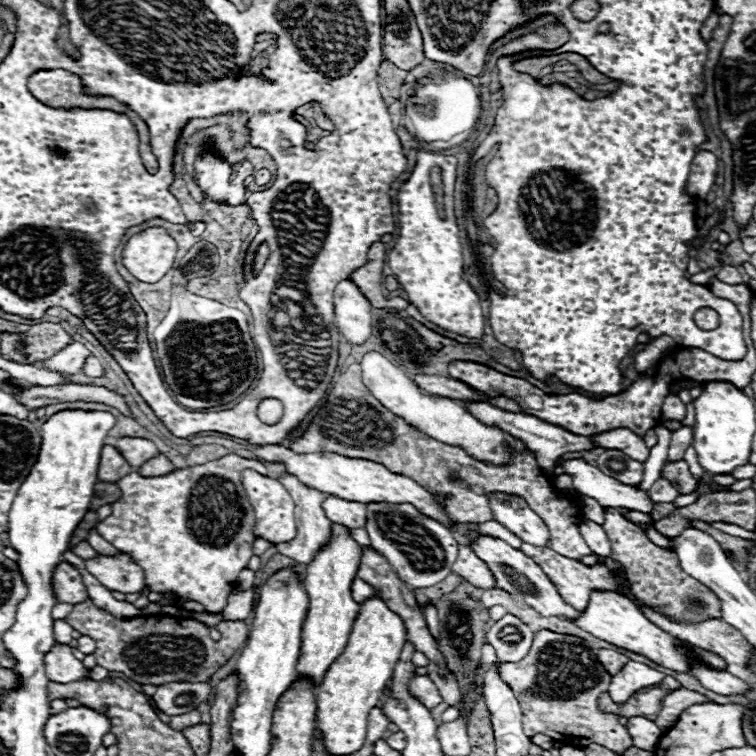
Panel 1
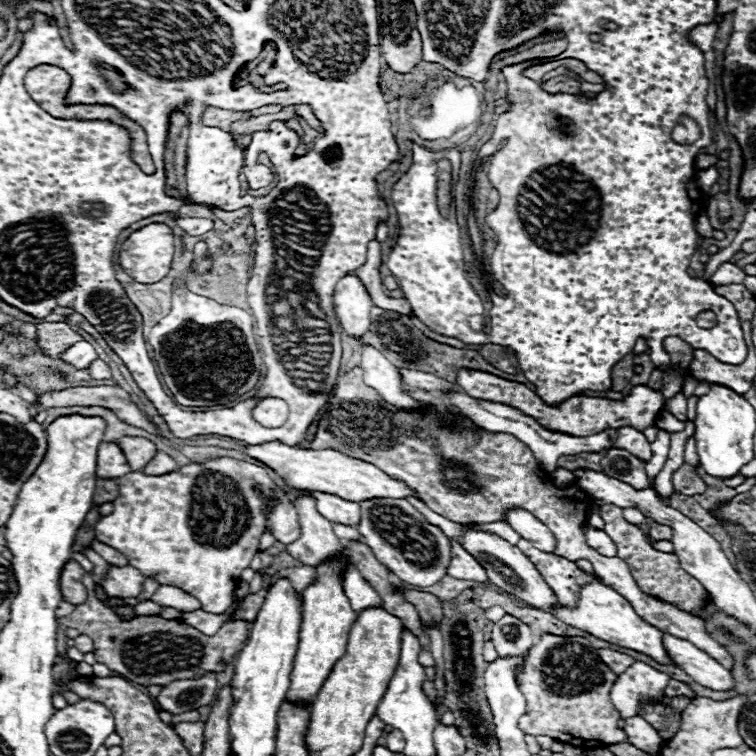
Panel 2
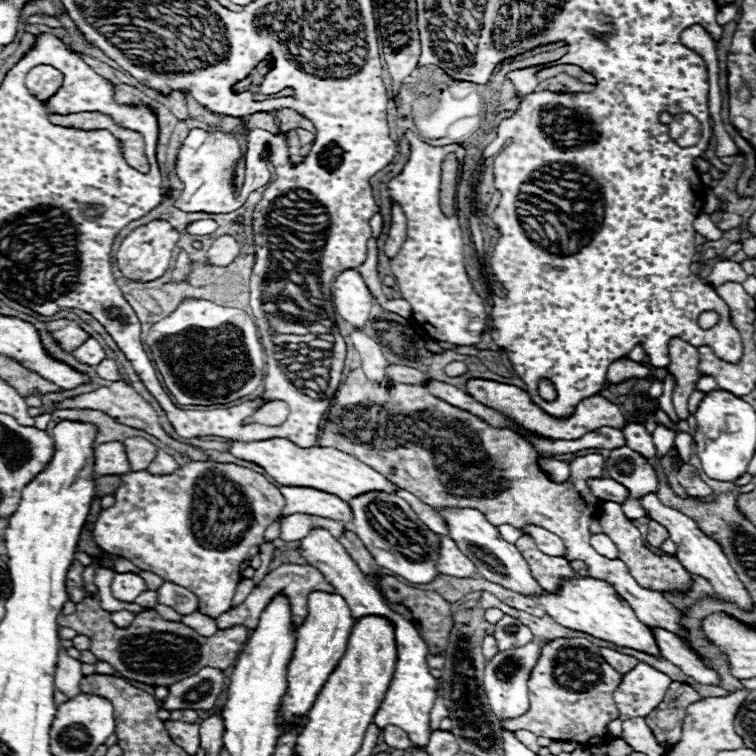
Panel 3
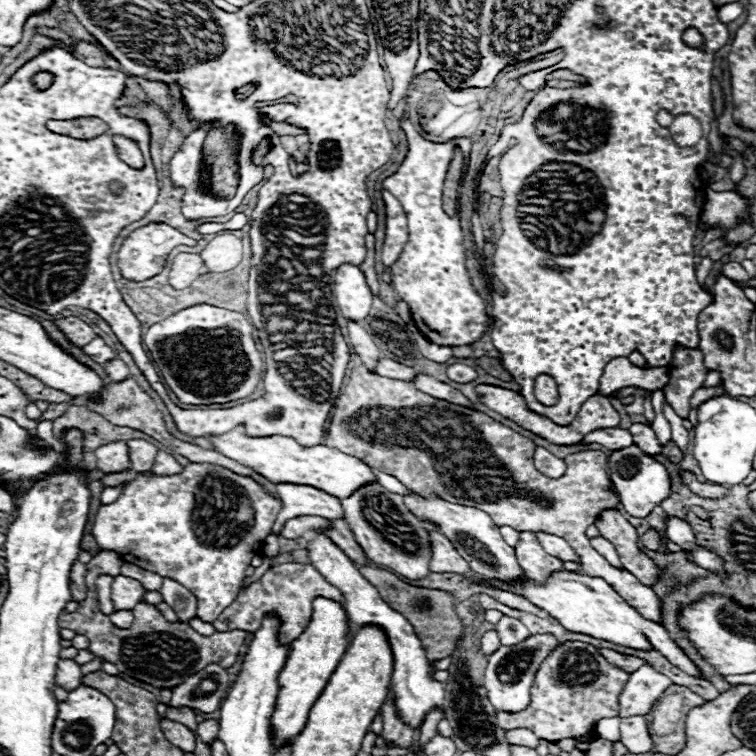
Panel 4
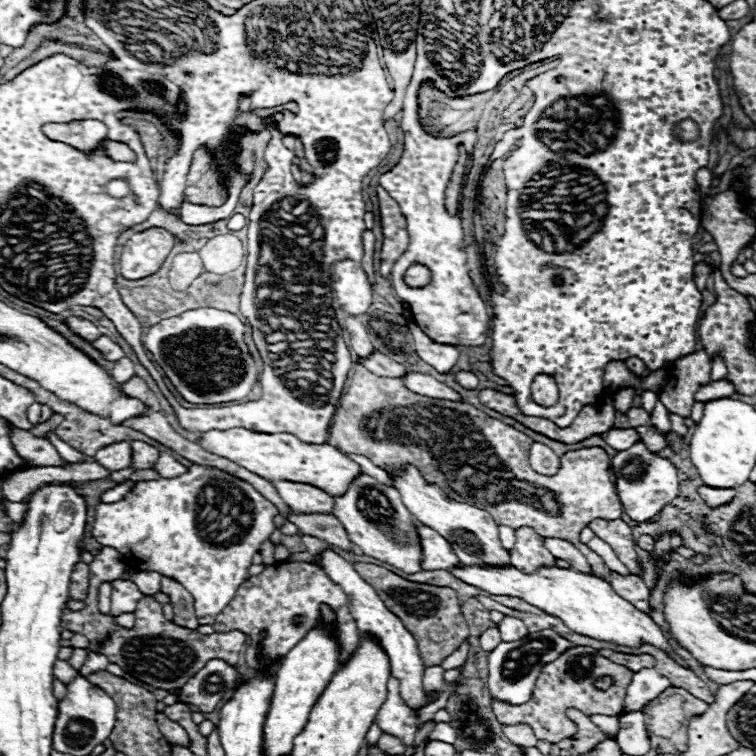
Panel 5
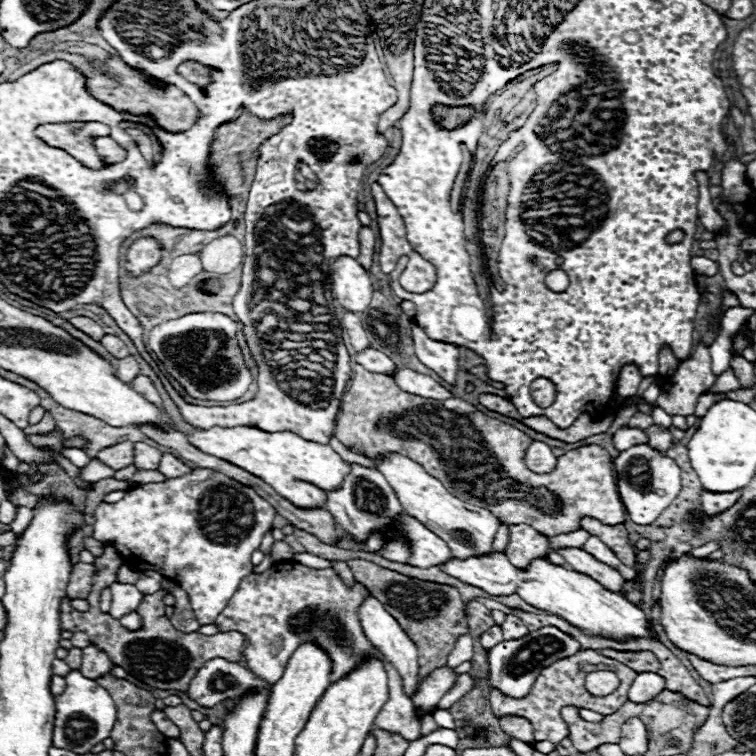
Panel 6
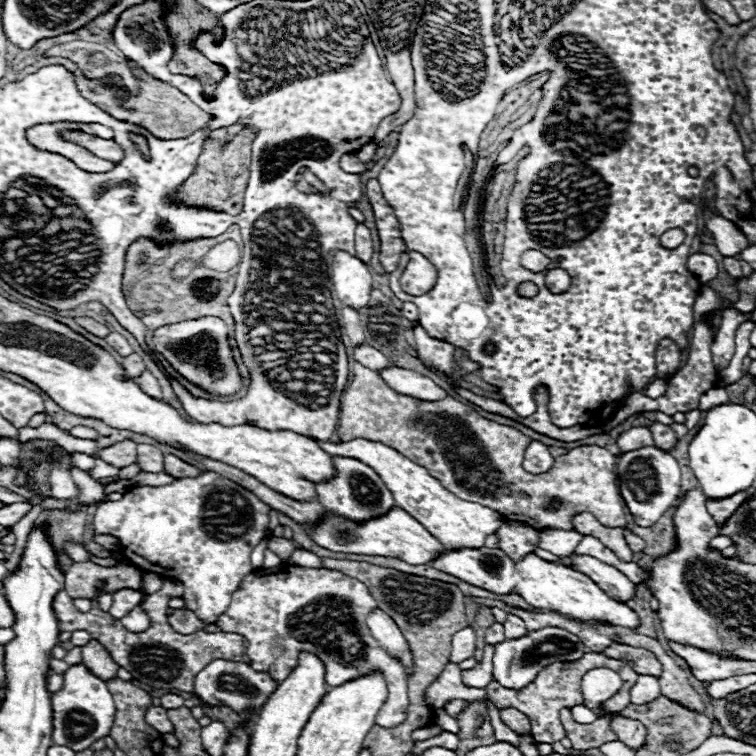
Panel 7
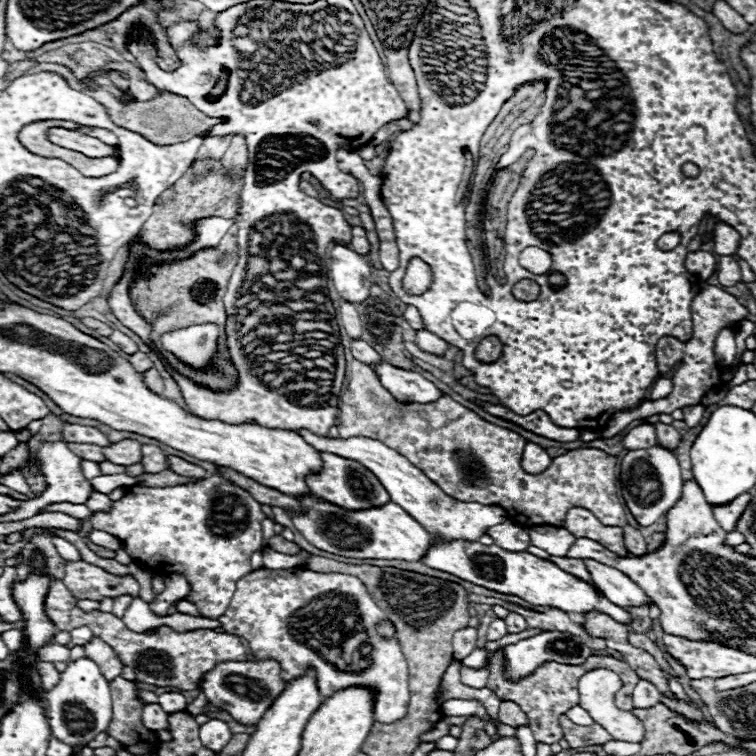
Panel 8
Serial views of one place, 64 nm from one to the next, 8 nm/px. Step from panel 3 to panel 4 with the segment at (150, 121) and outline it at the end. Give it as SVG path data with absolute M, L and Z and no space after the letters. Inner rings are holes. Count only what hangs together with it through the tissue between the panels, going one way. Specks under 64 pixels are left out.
M120 114L120 118L116 118L116 128L110 128L108 134L124 134L128 138L134 138L140 144L142 156L146 150L146 160L152 160L152 156L150 156L150 128L144 120L128 118L128 116Z

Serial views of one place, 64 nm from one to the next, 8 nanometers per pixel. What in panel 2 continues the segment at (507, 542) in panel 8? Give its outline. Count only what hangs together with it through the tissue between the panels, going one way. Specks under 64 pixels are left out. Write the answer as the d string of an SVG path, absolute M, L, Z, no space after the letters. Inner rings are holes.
M524 538L518 542L518 548L534 562L534 566L540 570L542 578L554 590L558 600L566 606L576 606L580 602L580 588L588 582L598 580L598 576L594 572L588 574L582 568L578 568L576 562L566 560L554 552L536 550Z

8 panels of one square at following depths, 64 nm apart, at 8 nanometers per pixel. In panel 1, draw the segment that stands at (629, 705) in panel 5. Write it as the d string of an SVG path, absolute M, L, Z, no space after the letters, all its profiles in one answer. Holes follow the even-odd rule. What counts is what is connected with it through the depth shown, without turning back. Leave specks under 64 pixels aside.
M630 660L624 664L620 674L612 676L608 692L616 704L624 704L636 690L658 684L662 678L664 678L662 672L658 672L646 664Z

